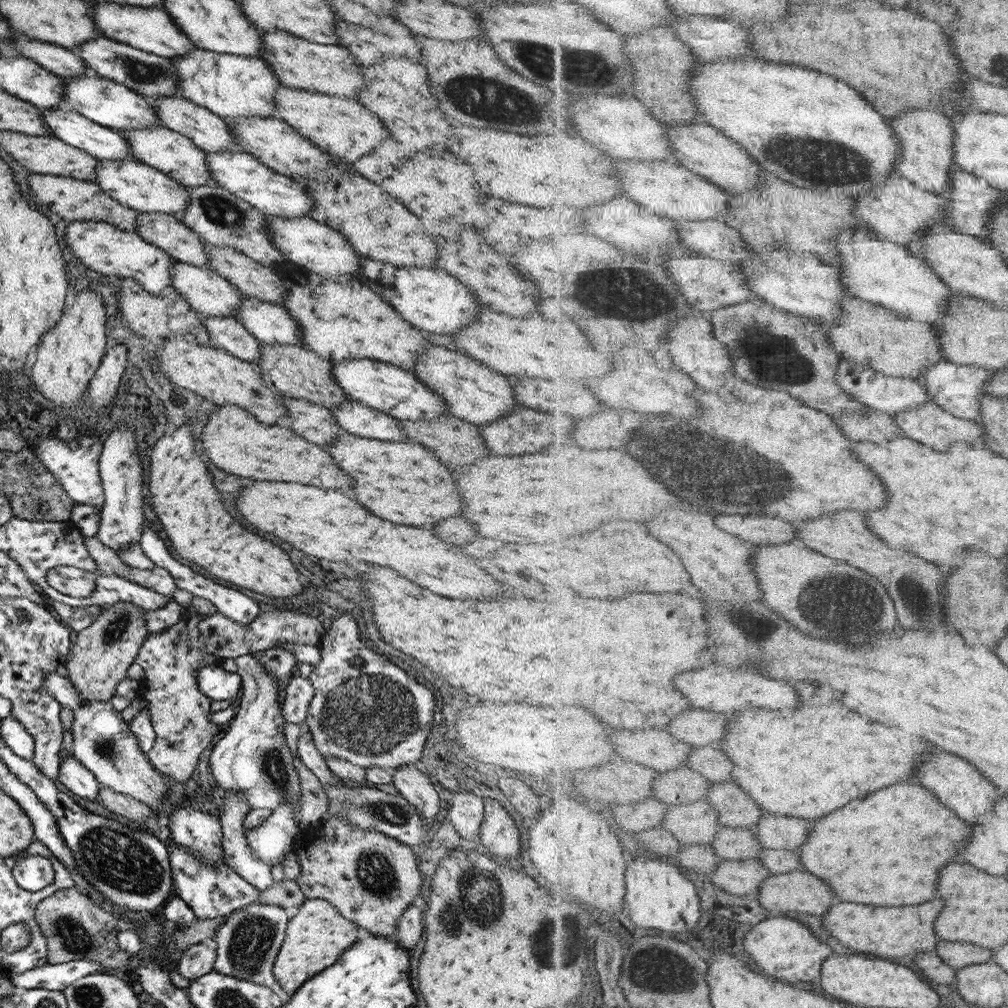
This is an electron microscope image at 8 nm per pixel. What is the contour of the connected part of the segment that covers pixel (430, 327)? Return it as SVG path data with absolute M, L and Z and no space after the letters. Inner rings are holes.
M360 257L360 272L357 277L386 304L390 304L404 321L425 334L449 335L461 331L476 319L480 311L477 300L467 292L467 288L439 268L407 268Z

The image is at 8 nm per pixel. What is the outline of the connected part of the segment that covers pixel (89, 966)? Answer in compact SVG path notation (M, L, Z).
M74 960L54 965L45 963L43 966L11 975L9 979L14 986L19 986L19 988L61 991L74 980L88 974L100 973L101 969L101 964L86 960Z

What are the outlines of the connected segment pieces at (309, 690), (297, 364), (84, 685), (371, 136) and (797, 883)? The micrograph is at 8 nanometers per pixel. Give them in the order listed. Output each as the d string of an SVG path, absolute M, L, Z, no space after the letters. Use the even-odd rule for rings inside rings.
M291 675L284 683L285 695L283 700L279 699L284 724L302 725L314 693L311 681L307 677Z
M261 343L260 349L260 358L255 364L260 366L261 384L277 397L305 399L326 409L336 408L344 400L350 400L335 384L330 360L321 358L303 346L293 344Z
M129 602L103 605L101 616L92 620L87 628L77 633L65 661L66 677L80 694L80 701L108 701L116 692L117 683L126 677L129 665L134 663L137 651L145 642L148 630L141 618L143 609Z
M280 85L275 91L273 118L285 122L299 132L305 140L328 152L333 158L345 163L355 162L371 154L389 134L381 120L373 116L354 99L307 92Z
M803 870L772 875L762 884L761 889L755 895L761 906L769 911L778 910L788 913L793 910L793 912L812 915L829 912L831 906L833 906L835 900L837 900L837 894L833 892L833 888L831 888L825 880L821 880L821 878L817 878L815 874Z

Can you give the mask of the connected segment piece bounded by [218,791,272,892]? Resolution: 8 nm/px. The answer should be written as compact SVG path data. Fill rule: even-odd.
M229 791L222 797L223 811L218 817L218 822L221 825L222 834L222 860L229 867L232 868L241 880L245 880L245 883L252 884L257 890L265 890L268 886L271 886L271 872L270 866L265 864L247 844L244 830L242 829L242 822L246 817L246 814L250 810L250 806L246 801L245 795L241 791Z

